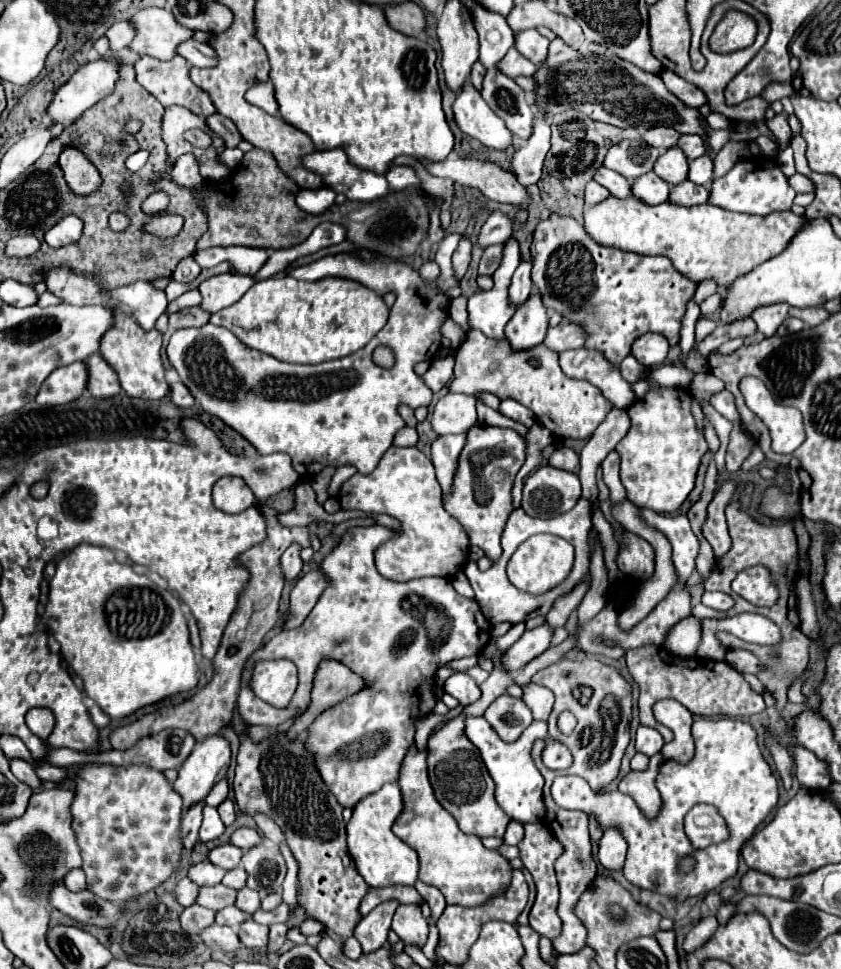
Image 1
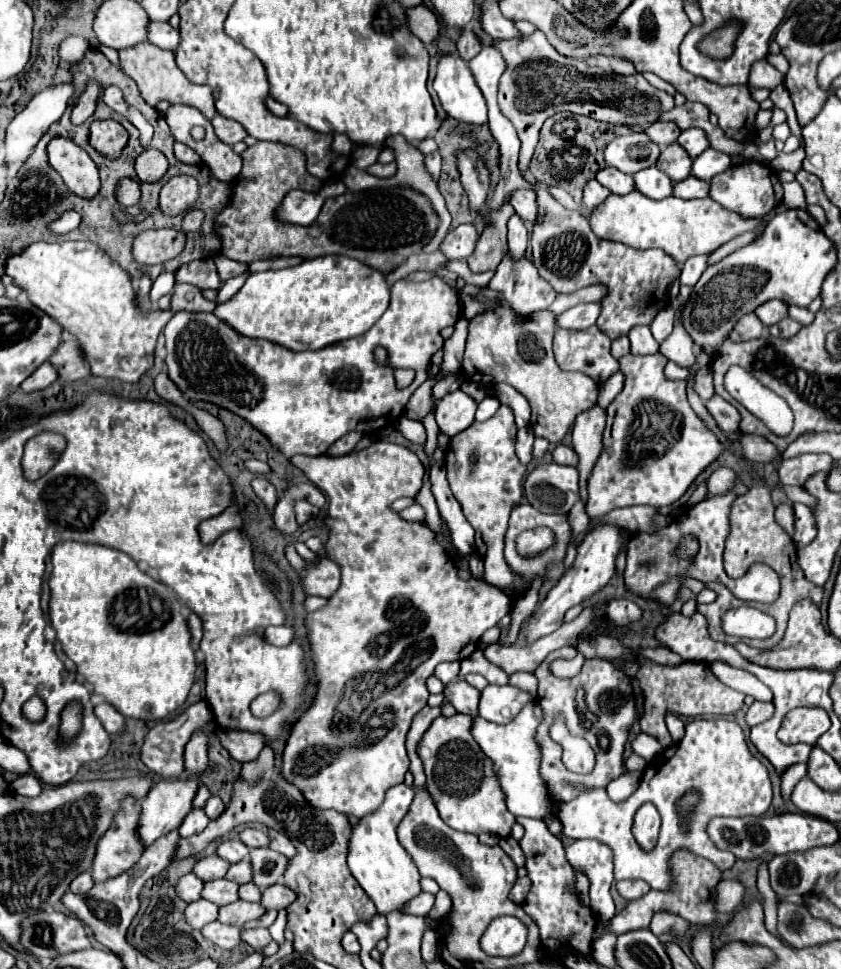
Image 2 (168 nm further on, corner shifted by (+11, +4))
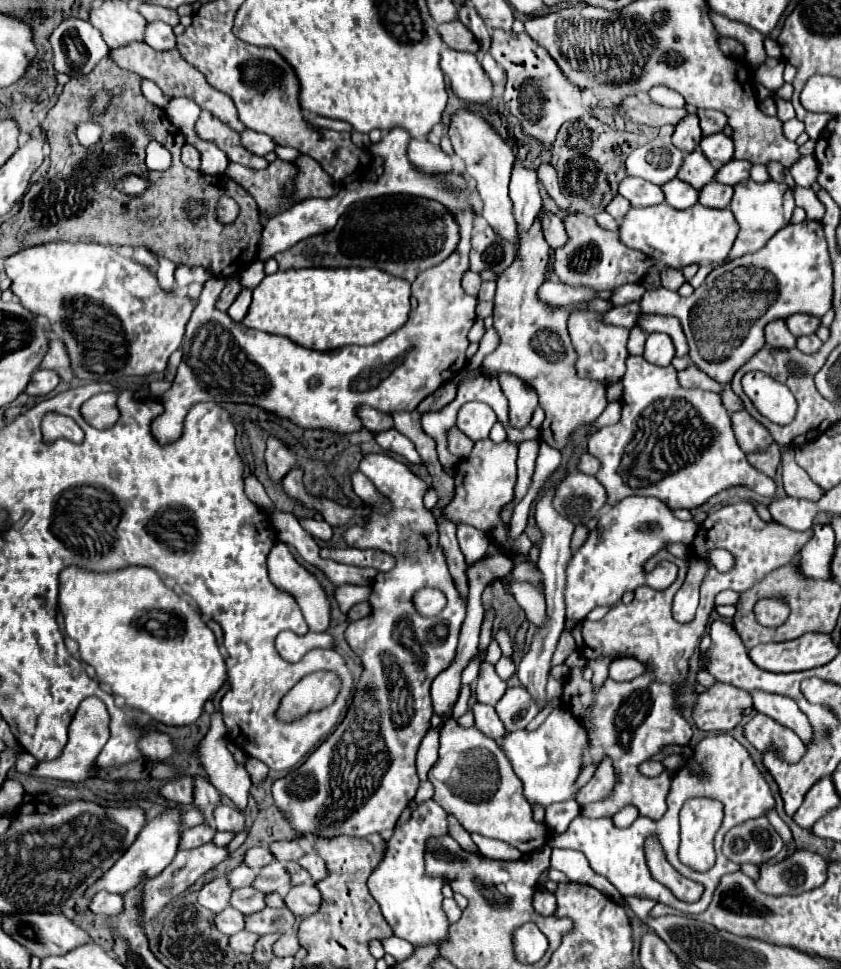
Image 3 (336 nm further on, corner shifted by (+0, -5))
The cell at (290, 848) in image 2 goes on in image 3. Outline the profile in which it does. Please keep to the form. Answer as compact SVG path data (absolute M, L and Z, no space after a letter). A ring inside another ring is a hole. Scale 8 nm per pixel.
M304 854L304 856L298 860L298 864L300 864L304 870L310 872L310 876L312 876L314 882L318 882L318 880L322 880L322 878L326 876L324 862L322 862L322 858L316 856L316 854Z

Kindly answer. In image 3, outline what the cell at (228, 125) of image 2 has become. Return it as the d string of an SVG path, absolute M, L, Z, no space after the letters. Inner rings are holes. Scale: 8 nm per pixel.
M254 130L240 132L240 140L242 140L242 146L246 146L246 150L250 150L256 156L264 156L276 148L276 144L272 142L270 136L254 132Z

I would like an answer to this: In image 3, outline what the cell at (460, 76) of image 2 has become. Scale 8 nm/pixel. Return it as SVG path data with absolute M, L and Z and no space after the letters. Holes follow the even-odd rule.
M442 50L440 66L450 78L452 92L466 104L486 104L492 98L492 82L482 70L476 54Z

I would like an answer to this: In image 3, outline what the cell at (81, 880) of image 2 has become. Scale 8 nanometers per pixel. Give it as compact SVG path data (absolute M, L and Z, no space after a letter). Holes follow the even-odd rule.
M106 890L98 892L98 894L94 894L94 898L90 898L88 908L94 914L104 914L104 916L118 914L122 910L122 896L120 894L110 894Z

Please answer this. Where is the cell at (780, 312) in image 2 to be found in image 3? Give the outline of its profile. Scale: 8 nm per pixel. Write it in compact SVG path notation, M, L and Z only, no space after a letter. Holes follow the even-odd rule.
M792 314L792 316L784 318L784 322L794 336L804 336L804 334L814 334L816 332L816 328L820 324L820 318L806 316L806 314Z

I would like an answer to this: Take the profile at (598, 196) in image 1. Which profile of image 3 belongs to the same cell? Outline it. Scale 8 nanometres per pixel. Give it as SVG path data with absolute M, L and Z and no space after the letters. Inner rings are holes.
M618 194L618 196L606 206L606 212L608 212L614 220L622 220L624 214L628 212L628 208L630 208L630 202Z

